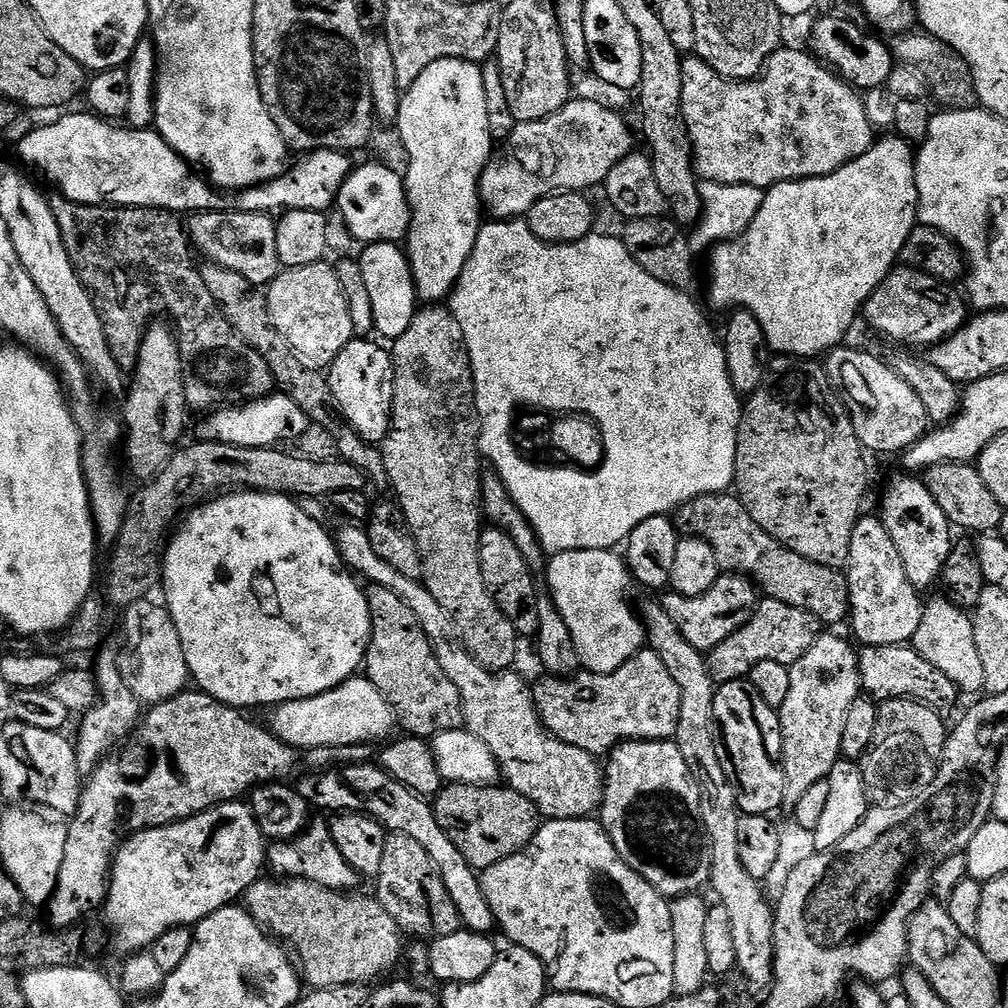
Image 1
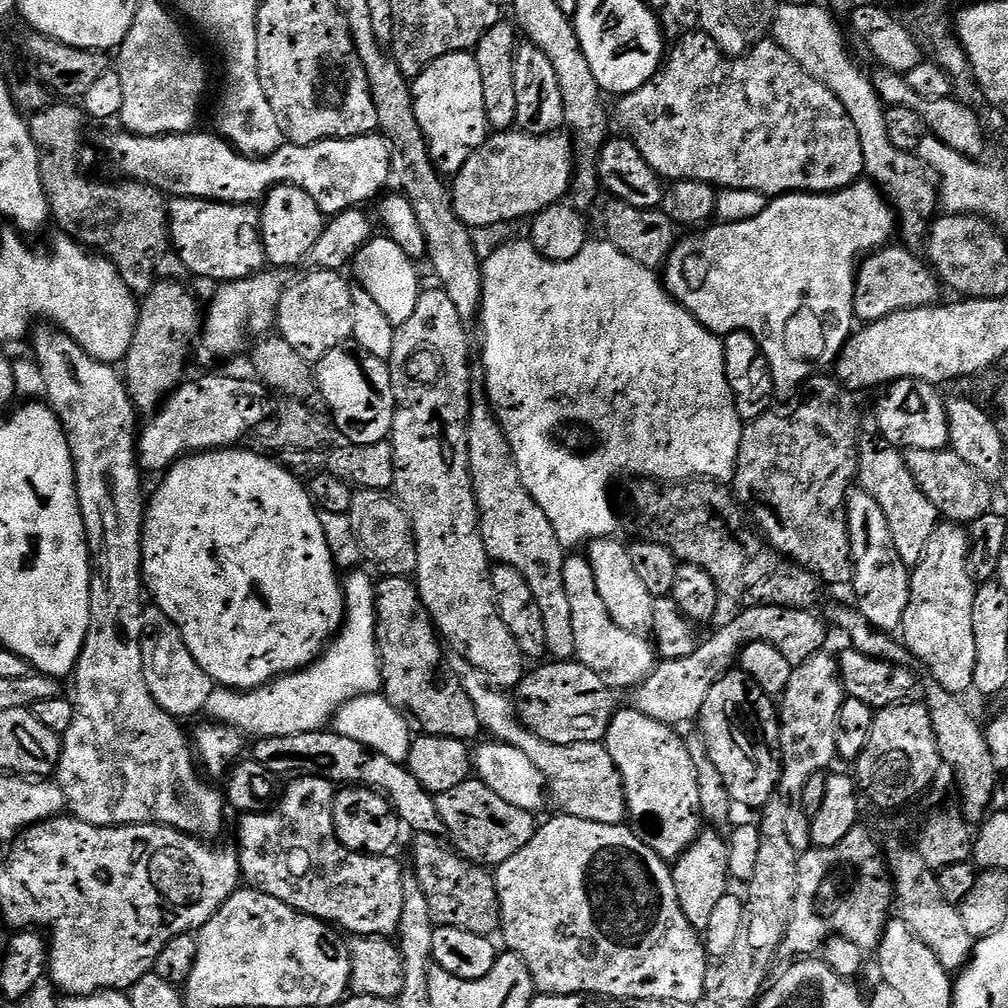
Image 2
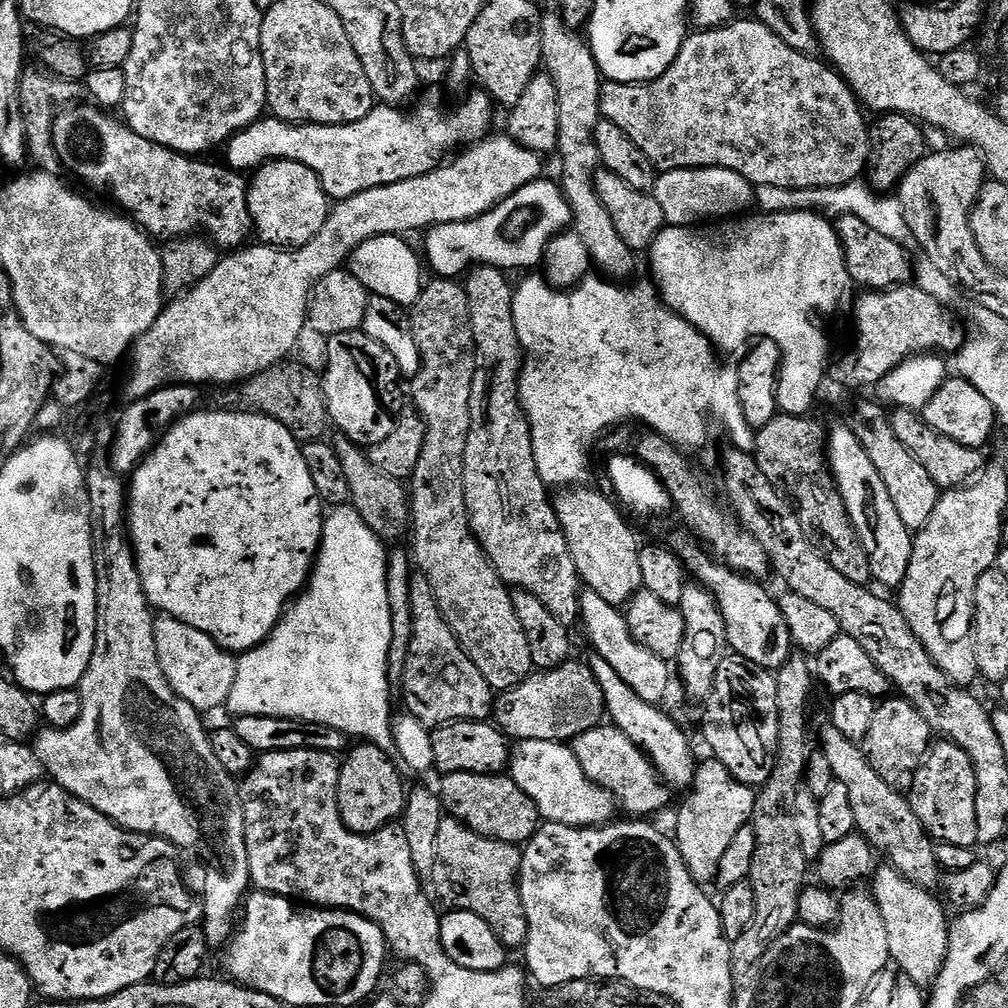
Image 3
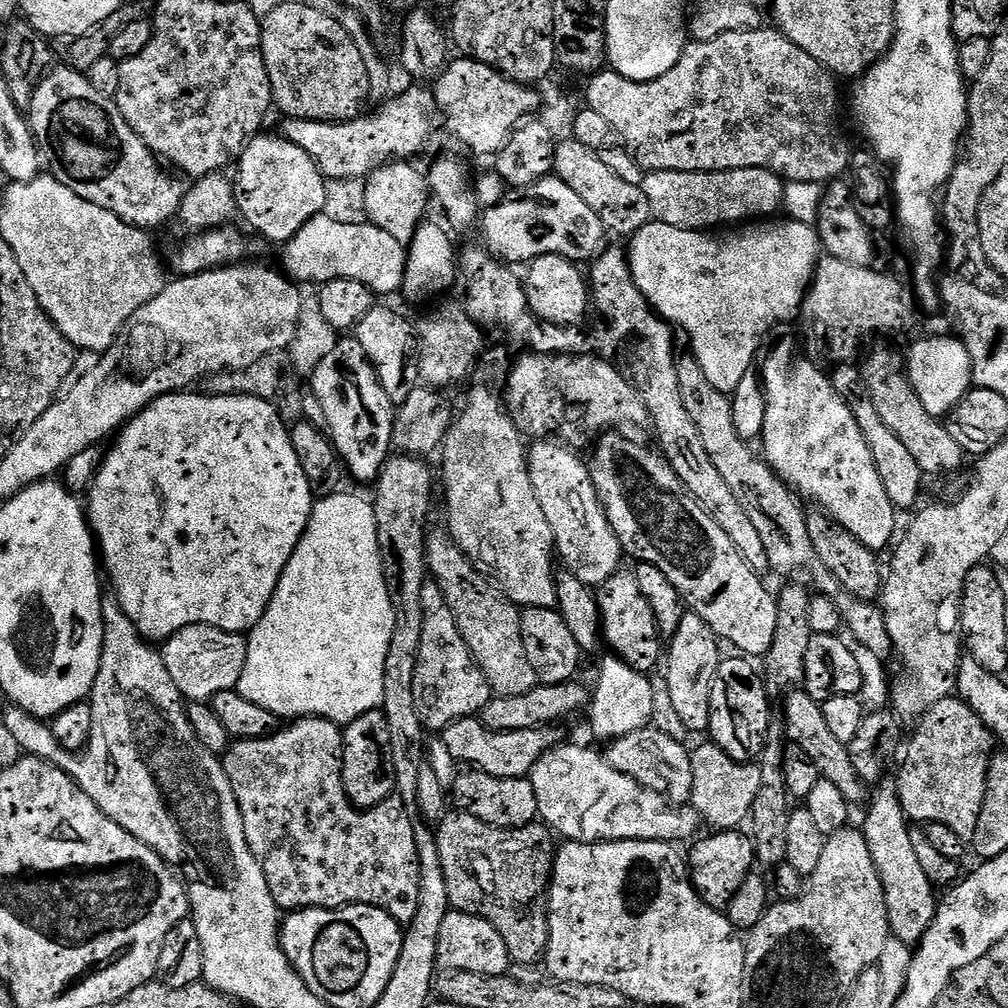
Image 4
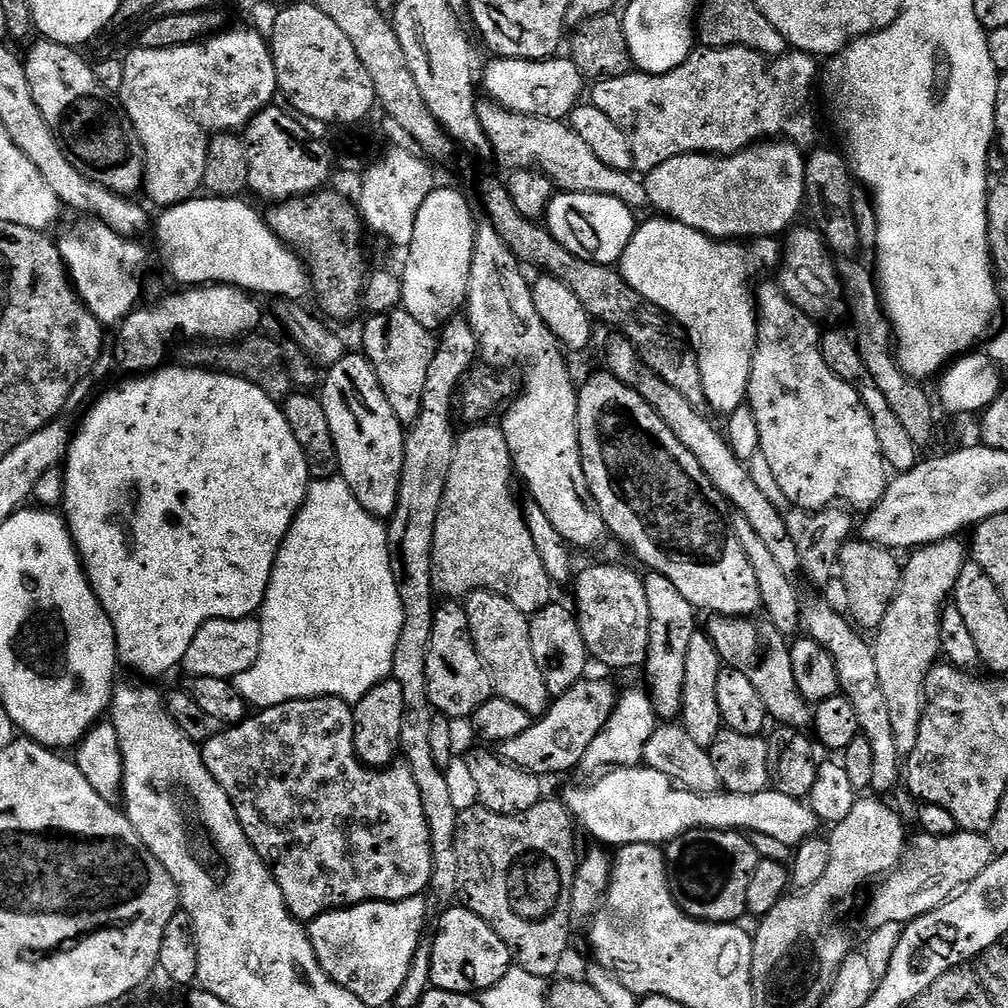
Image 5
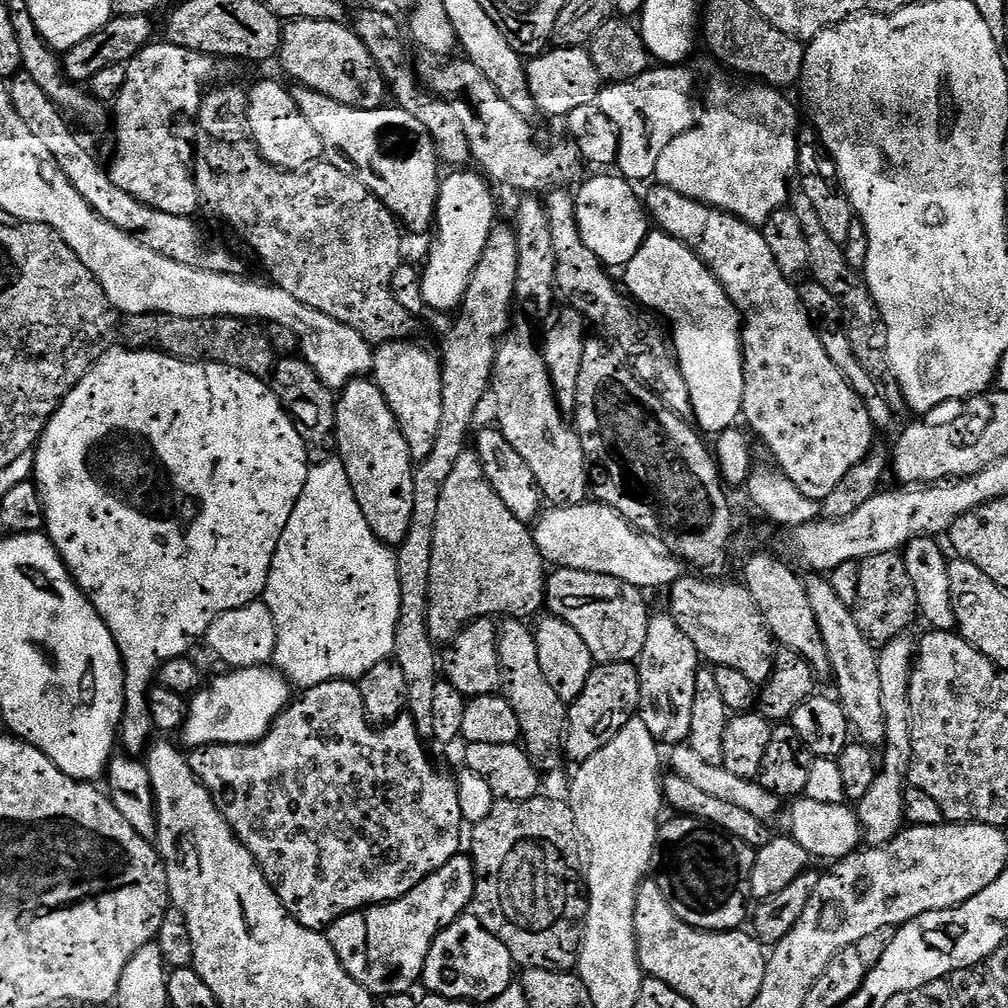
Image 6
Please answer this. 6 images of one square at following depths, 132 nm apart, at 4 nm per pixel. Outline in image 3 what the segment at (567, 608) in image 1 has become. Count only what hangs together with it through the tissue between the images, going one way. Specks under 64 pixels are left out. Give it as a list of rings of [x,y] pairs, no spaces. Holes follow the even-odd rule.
[[[584,590],[580,593],[580,620],[588,631],[588,640],[593,644],[595,655],[601,656],[610,662],[618,678],[638,694],[646,702],[654,705],[661,703],[660,699],[668,692],[668,668],[669,661],[658,658],[634,642],[634,638],[628,629],[628,623],[624,621],[624,612],[610,602],[605,602],[599,594]]]

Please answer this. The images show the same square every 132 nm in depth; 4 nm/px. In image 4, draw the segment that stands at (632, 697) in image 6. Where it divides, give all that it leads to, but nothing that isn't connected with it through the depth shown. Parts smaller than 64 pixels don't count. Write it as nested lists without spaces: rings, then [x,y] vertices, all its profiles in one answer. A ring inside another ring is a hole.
[[[475,716],[455,720],[442,730],[442,739],[450,757],[460,766],[471,766],[477,772],[485,772],[494,778],[531,777],[532,768],[543,755],[561,743],[561,729],[556,726],[531,728],[530,730],[510,730],[499,732],[484,727],[484,723]]]

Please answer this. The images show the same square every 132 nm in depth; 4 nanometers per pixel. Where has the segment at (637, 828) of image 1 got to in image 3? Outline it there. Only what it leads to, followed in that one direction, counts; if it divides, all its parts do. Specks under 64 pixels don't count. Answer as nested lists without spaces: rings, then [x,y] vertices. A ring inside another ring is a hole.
[[[595,654],[589,656],[586,663],[604,695],[606,716],[611,727],[616,728],[626,738],[630,738],[630,742],[634,742],[634,746],[652,761],[661,780],[668,785],[669,789],[687,790],[691,788],[698,760],[692,757],[692,748],[688,745],[687,734],[663,712],[663,707],[638,698],[638,694],[634,694],[634,690],[630,690],[630,686],[626,686],[626,682],[618,678],[610,662],[606,662],[604,658]]]

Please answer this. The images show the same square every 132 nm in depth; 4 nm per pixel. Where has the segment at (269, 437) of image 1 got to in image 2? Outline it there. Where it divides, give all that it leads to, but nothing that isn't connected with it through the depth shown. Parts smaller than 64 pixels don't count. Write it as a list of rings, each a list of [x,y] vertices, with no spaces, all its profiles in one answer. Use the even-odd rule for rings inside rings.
[[[200,376],[197,380],[191,380],[191,378],[185,379],[176,389],[171,392],[167,400],[151,413],[148,425],[141,427],[138,432],[138,463],[145,473],[157,472],[157,474],[163,474],[180,459],[181,456],[187,456],[194,452],[205,452],[214,448],[230,448],[241,443],[240,440],[247,434],[251,428],[256,428],[264,420],[264,407],[268,404],[268,396],[270,392],[265,385],[261,384],[259,379],[251,378],[252,380],[243,380],[240,376]]]

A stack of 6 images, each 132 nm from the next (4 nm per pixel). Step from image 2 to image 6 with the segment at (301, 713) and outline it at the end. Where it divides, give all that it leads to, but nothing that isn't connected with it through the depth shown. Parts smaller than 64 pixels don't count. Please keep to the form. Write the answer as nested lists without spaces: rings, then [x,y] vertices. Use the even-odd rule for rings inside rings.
[[[329,458],[326,462],[313,464],[309,467],[306,486],[294,506],[294,514],[290,514],[290,522],[286,522],[286,530],[282,530],[282,538],[278,538],[278,546],[272,559],[262,600],[268,605],[270,614],[274,614],[274,624],[278,630],[276,652],[272,656],[271,663],[283,672],[295,687],[297,684],[297,689],[313,688],[322,682],[330,682],[331,680],[359,681],[360,677],[366,674],[366,670],[370,670],[370,666],[378,666],[378,662],[392,656],[394,630],[398,626],[398,614],[400,613],[396,554],[389,545],[383,544],[378,539],[374,530],[370,530],[370,522],[366,522],[365,516],[362,515],[362,506],[358,506],[358,498],[354,498],[350,478],[346,478],[346,466],[342,466],[339,458]]]

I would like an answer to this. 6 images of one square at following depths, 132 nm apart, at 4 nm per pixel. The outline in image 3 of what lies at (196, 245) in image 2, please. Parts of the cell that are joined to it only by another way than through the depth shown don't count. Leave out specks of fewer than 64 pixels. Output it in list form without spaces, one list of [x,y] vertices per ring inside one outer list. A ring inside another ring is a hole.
[[[88,102],[65,107],[63,111],[56,113],[54,150],[58,150],[58,158],[65,173],[73,172],[78,179],[85,180],[96,188],[109,188],[109,194],[116,199],[115,207],[131,217],[149,237],[164,236],[165,241],[170,241],[199,232],[209,232],[204,234],[210,237],[211,243],[217,249],[239,250],[245,247],[247,240],[244,239],[248,232],[250,236],[253,226],[252,215],[248,209],[249,181],[241,173],[224,166],[219,168],[216,164],[203,164],[200,161],[203,159],[189,158],[182,152],[164,148],[160,144],[151,144],[149,140],[132,131],[127,124],[117,117],[116,121],[112,116],[115,115]]]

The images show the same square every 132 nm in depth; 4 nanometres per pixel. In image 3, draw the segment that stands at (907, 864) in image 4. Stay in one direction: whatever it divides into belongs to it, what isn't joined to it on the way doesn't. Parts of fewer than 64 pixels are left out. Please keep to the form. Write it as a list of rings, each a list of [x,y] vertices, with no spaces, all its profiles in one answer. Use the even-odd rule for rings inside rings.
[[[877,867],[874,875],[871,877],[871,880],[873,880],[872,888],[870,887],[870,895],[876,901],[878,910],[882,914],[882,922],[886,924],[886,939],[890,942],[889,961],[898,969],[899,975],[910,978],[910,981],[916,983],[919,988],[923,990],[927,989],[929,986],[935,984],[946,960],[950,916],[944,913],[945,905],[943,903],[940,905],[932,897],[933,893],[931,891],[917,888],[916,885],[899,876],[892,867],[883,867]]]

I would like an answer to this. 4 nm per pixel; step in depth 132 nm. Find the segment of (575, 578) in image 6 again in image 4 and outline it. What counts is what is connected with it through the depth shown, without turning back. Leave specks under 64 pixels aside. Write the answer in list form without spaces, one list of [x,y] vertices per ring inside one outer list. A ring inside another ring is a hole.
[[[621,570],[613,574],[598,592],[602,640],[613,653],[629,664],[636,672],[651,673],[651,668],[662,660],[662,633],[654,610],[644,593],[644,585],[634,571]]]

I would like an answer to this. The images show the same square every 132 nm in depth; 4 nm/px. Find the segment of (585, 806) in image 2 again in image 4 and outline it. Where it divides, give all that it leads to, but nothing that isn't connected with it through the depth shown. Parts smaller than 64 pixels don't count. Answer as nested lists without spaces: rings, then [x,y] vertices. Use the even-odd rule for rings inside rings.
[[[649,726],[634,730],[622,738],[607,745],[606,759],[614,770],[629,775],[643,788],[656,791],[667,798],[673,805],[684,806],[692,798],[692,754],[683,748],[674,737],[660,728]]]

